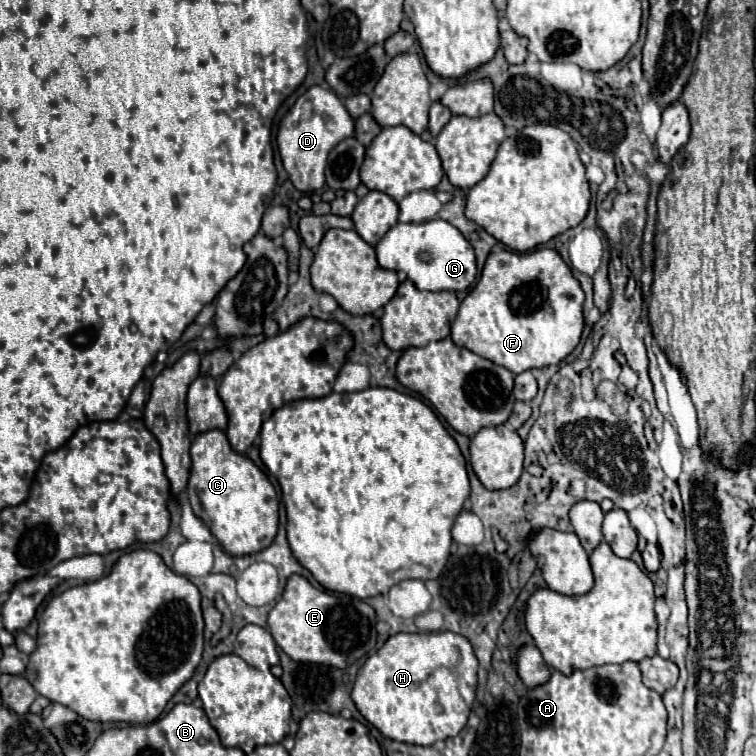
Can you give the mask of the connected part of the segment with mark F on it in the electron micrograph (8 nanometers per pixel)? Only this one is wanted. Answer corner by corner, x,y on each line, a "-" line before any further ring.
495,249
485,261
483,273
475,289
463,299
459,313
451,325
451,339
457,347
465,347
479,357
503,365
511,373
541,369
561,363
581,341
583,333
583,291
561,255
553,249
537,249
529,253
515,253
509,249

